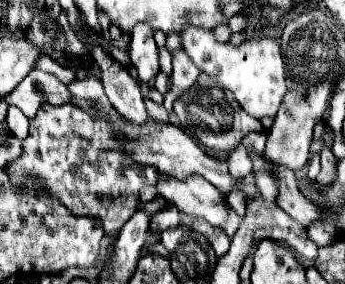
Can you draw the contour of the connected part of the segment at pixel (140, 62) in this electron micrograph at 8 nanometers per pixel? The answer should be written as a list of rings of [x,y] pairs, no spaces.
[[[136,24],[130,32],[130,44],[128,44],[128,58],[138,68],[138,78],[142,82],[150,82],[158,66],[158,48],[152,38],[152,28],[148,24]]]

